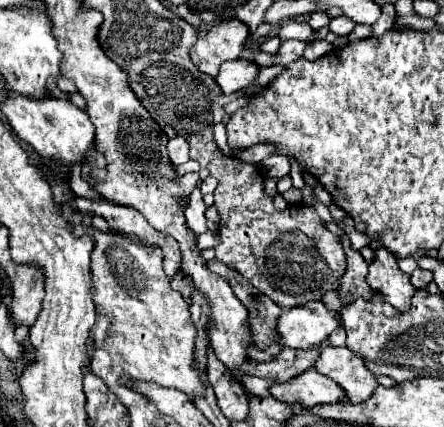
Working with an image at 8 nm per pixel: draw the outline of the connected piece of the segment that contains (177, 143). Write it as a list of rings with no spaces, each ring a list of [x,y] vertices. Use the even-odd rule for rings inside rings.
[[[183,137],[169,139],[169,143],[167,143],[167,155],[169,155],[171,165],[175,165],[175,167],[181,165],[181,163],[187,163],[189,161],[189,143]]]

